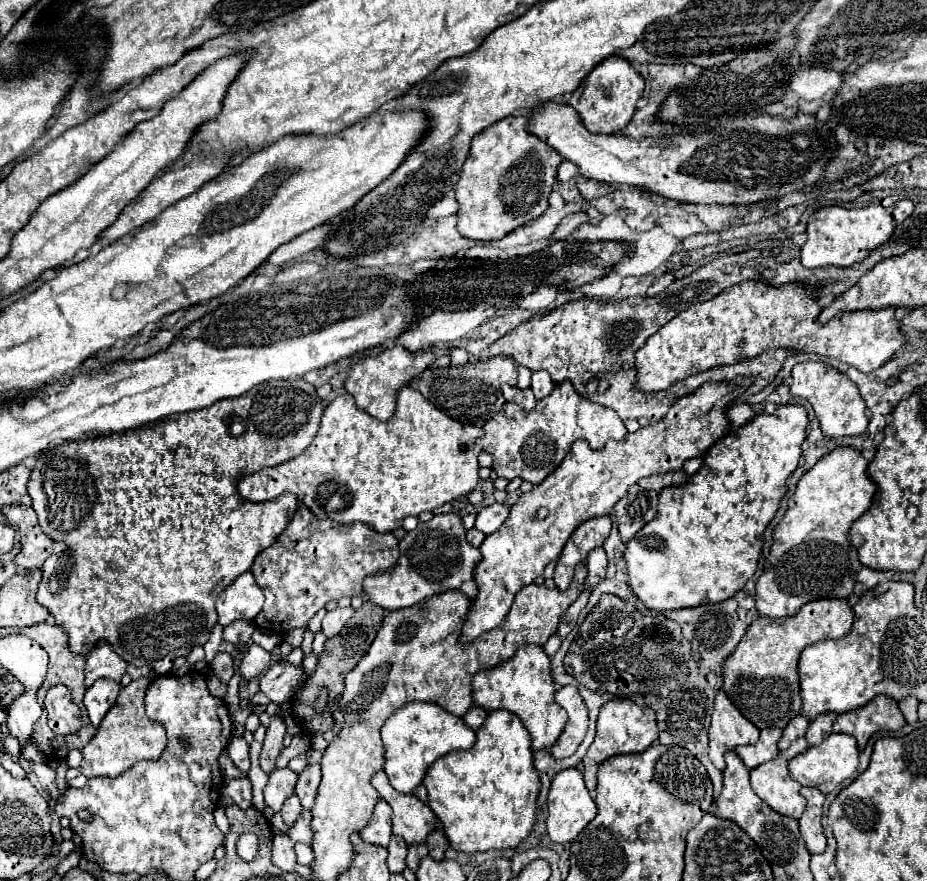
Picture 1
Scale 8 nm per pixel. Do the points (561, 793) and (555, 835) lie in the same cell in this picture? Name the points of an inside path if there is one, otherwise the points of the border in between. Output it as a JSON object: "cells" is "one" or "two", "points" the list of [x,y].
{"cells":"one","points":[[557,814]]}

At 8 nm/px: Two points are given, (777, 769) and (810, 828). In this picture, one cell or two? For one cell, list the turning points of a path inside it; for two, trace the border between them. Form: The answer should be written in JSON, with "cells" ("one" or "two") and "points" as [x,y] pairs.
{"cells":"two","points":[[798,819],[803,815],[803,812],[806,808],[806,799],[804,799],[804,796],[800,793],[802,787]]}

